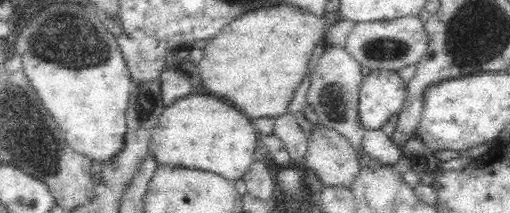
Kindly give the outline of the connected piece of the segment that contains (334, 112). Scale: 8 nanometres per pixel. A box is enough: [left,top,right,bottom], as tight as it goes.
[306,45,367,147]

